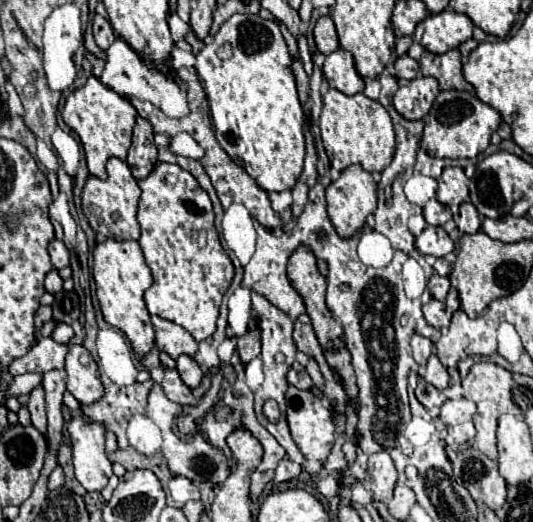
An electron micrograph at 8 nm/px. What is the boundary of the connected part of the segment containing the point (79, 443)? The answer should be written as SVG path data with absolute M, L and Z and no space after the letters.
M78 415L68 421L68 435L72 441L76 479L86 491L102 491L112 475L112 463L104 453L106 427L100 421Z

